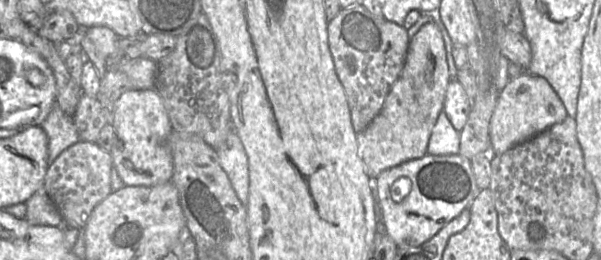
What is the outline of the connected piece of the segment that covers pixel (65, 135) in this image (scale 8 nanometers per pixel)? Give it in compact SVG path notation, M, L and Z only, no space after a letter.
M54 104L41 128L48 137L48 162L51 164L65 149L81 140L73 116L65 114Z

